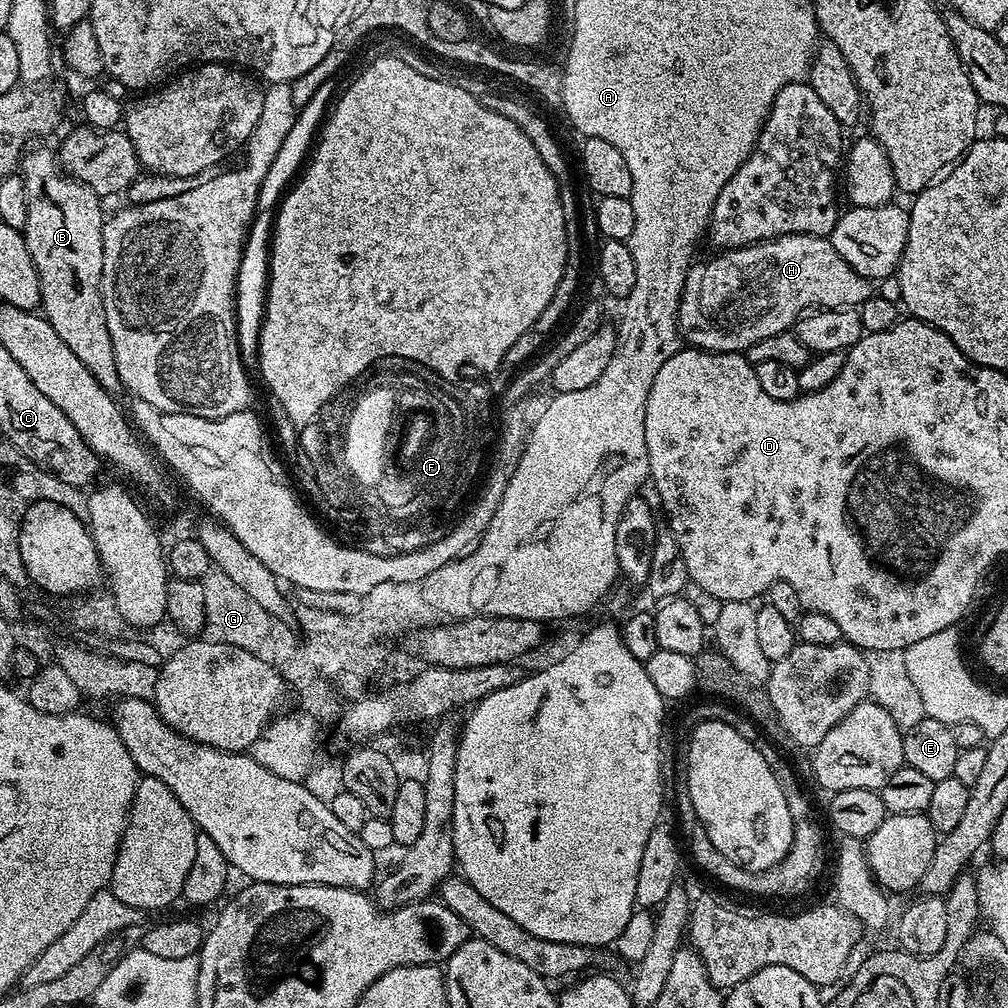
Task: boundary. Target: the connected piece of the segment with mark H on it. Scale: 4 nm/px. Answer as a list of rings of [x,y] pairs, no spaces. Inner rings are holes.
[[[790,234],[777,240],[762,240],[758,244],[745,244],[742,248],[729,248],[716,255],[720,256],[712,256],[701,264],[696,262],[689,267],[676,315],[683,343],[701,348],[704,352],[747,353],[754,342],[789,331],[802,314],[817,306],[821,309],[859,309],[861,302],[874,292],[870,281],[840,257],[831,239],[822,236]]]

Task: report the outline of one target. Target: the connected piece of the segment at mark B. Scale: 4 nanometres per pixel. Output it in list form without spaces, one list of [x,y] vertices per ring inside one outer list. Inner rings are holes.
[[[36,148],[25,151],[22,156],[22,175],[26,186],[26,222],[23,226],[24,241],[30,250],[34,270],[38,270],[40,283],[40,308],[42,315],[54,326],[58,338],[74,350],[74,354],[94,378],[107,391],[113,394],[121,391],[118,366],[114,362],[114,342],[106,326],[106,310],[100,283],[102,282],[102,242],[104,241],[104,222],[106,212],[100,209],[101,197],[81,180],[69,176],[60,166],[55,151],[48,148]]]

